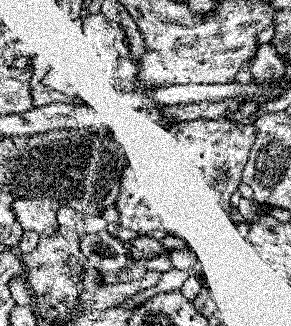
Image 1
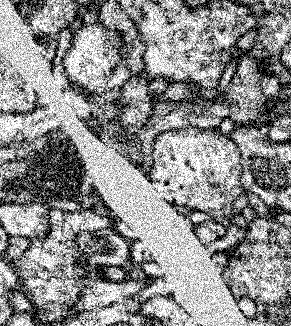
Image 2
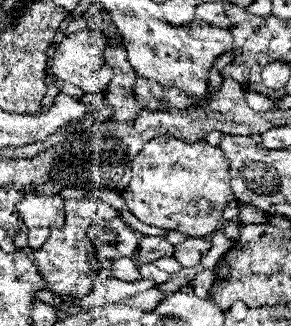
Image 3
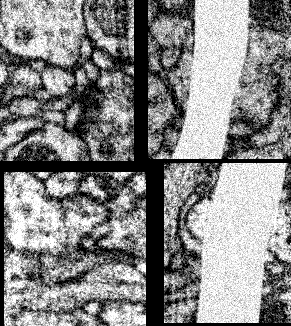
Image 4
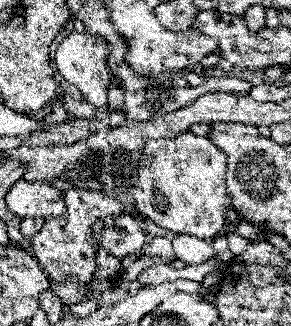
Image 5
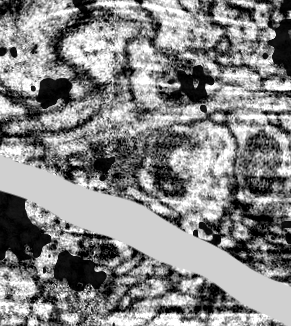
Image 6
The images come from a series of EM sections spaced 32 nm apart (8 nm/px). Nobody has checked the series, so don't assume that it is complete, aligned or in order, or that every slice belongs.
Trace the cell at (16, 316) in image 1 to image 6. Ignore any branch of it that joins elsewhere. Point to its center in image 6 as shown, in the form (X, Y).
(44, 306)

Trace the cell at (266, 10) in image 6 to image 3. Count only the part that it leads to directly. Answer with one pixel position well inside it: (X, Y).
(262, 8)

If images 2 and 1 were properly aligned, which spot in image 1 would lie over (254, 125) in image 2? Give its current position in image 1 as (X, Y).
(282, 106)

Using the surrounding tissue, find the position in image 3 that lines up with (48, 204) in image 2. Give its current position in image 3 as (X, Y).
(64, 195)

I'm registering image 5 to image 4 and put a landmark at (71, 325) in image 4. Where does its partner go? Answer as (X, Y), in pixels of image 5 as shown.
(186, 150)

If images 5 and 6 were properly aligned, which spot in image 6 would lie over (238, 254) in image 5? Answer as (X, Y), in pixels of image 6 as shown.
(240, 240)

